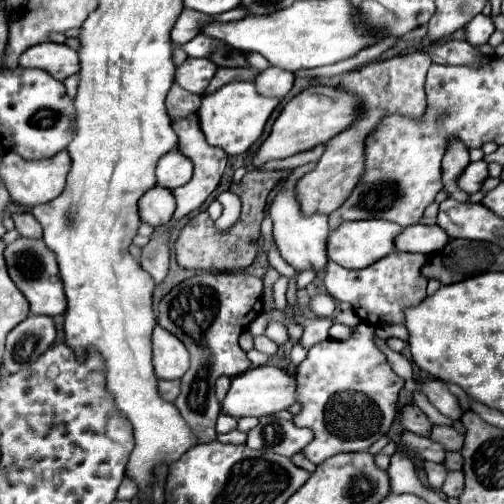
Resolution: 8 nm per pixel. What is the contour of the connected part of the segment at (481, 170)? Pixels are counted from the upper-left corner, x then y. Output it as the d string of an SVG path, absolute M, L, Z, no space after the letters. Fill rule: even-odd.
M484 160L478 162L470 162L464 172L458 176L458 188L464 190L466 194L478 192L482 182L488 178L488 164Z

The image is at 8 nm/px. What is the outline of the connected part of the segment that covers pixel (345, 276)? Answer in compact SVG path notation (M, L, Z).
M392 252L386 258L362 270L348 270L330 260L324 270L324 286L332 298L348 302L360 320L368 318L364 322L376 328L386 324L402 324L404 308L416 306L426 296L428 278L422 274L424 264L426 264L424 254L408 254L408 252Z

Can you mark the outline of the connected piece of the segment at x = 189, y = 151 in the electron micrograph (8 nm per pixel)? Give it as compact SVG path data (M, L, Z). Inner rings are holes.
M192 114L192 116L184 118L184 120L172 122L172 128L174 128L174 132L176 132L178 138L180 138L178 150L180 150L184 156L188 156L188 158L192 160L192 164L194 164L194 176L192 176L192 180L190 180L188 184L178 186L178 188L172 190L174 196L176 196L176 204L178 204L178 208L176 208L176 212L174 212L174 218L172 218L172 222L176 222L176 220L180 220L182 216L186 216L188 212L196 210L196 208L216 190L216 186L218 186L218 182L220 182L220 178L222 178L222 174L224 174L228 156L226 156L226 152L224 152L222 148L212 148L212 146L206 144L204 134L200 132L200 124L196 124L196 114Z

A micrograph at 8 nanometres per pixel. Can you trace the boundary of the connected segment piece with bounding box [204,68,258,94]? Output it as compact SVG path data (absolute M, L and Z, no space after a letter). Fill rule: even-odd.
M218 68L218 72L214 74L214 78L208 84L208 88L206 88L204 94L212 94L218 88L222 88L224 84L234 82L234 80L250 80L252 82L256 78L256 74L258 72L254 68Z

